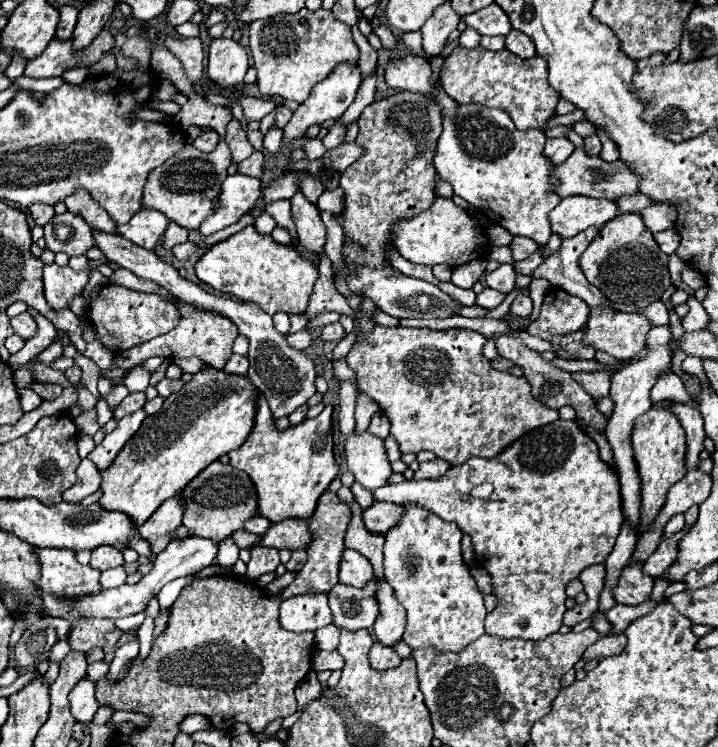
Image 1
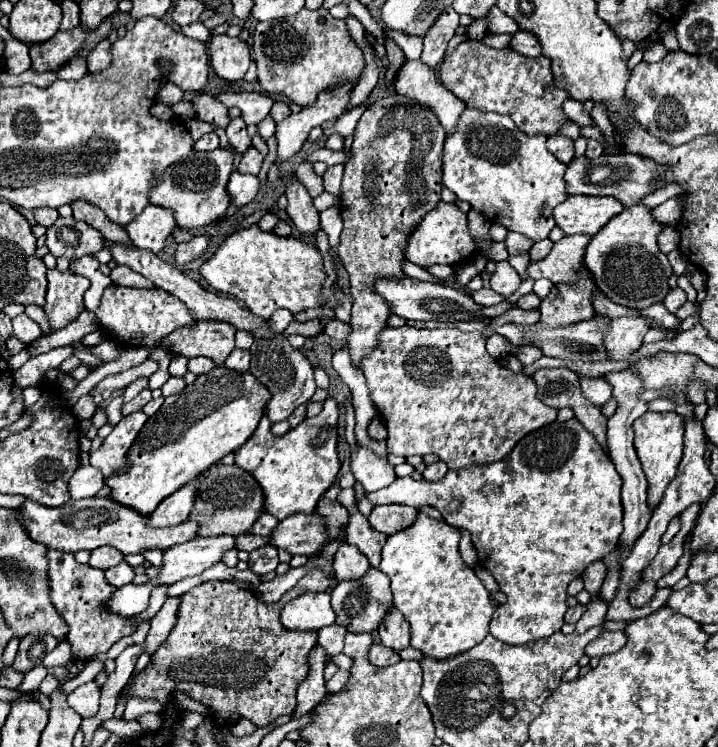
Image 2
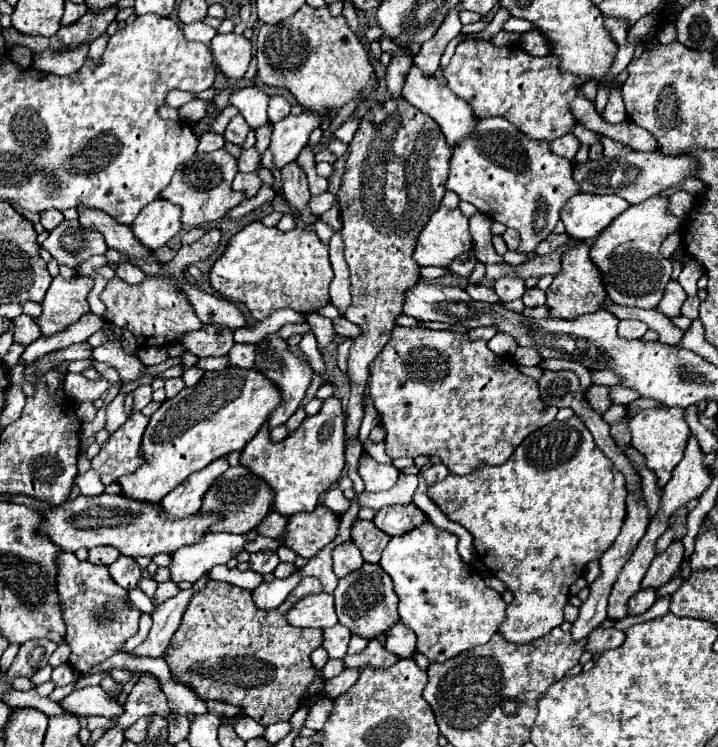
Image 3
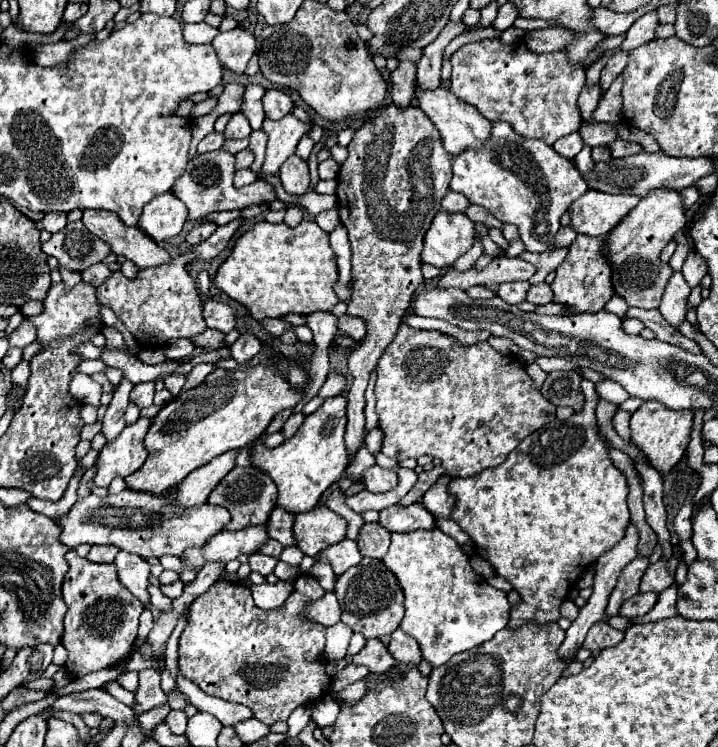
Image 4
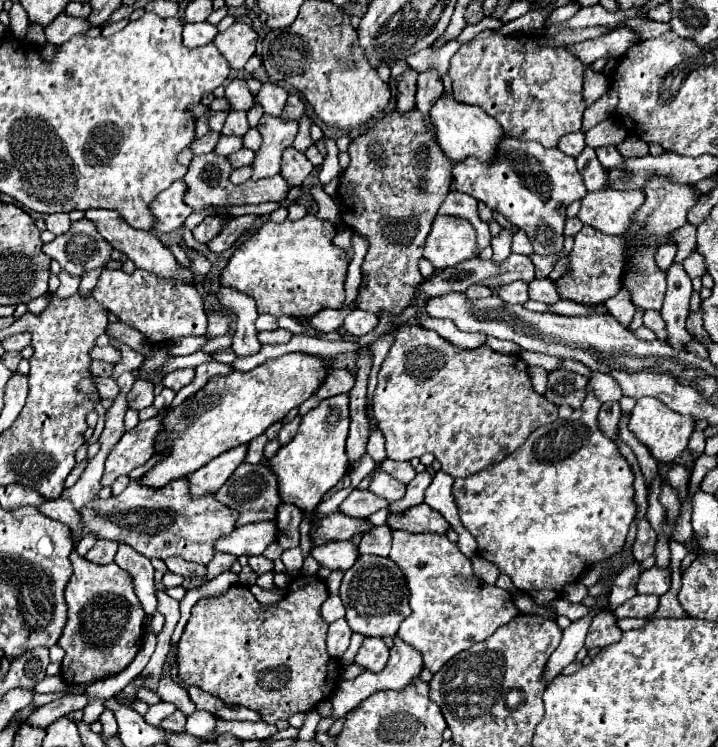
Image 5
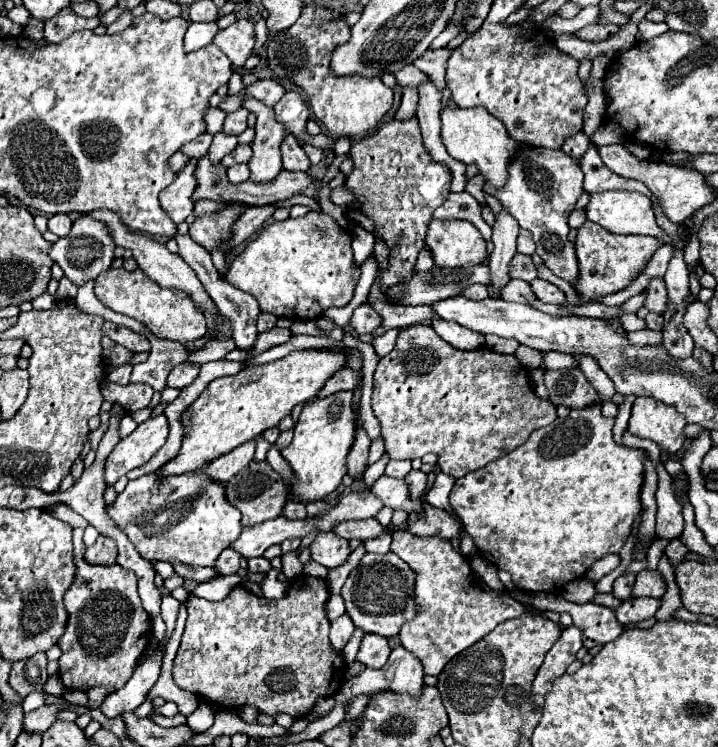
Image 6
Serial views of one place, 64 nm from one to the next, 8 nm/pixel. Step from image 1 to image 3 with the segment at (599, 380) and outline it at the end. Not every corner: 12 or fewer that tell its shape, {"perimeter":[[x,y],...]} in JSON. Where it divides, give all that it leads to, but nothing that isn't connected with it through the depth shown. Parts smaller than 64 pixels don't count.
{"perimeter":[[592,384],[586,390],[590,406],[604,414],[610,408],[610,388]]}

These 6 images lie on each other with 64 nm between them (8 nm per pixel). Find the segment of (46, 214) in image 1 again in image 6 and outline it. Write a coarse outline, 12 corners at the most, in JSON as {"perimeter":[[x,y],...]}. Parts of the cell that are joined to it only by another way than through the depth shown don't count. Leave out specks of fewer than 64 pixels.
{"perimeter":[[66,214],[48,218],[48,230],[66,236],[72,220]]}

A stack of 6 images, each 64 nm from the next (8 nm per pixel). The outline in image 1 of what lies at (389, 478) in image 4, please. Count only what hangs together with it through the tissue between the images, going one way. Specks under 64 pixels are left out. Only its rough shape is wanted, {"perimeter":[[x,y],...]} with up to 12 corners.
{"perimeter":[[352,432],[348,468],[368,490],[392,474],[384,440]]}

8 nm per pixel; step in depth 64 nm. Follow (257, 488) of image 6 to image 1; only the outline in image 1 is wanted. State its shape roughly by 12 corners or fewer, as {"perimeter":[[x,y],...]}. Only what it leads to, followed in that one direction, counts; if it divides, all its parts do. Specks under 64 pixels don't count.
{"perimeter":[[220,460],[186,488],[192,536],[228,538],[256,514],[250,476]]}

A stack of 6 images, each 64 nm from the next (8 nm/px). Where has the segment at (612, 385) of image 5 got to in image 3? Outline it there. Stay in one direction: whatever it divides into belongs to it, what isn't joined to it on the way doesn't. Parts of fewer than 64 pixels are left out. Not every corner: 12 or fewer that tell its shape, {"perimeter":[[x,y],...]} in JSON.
{"perimeter":[[612,386],[610,398],[616,404],[628,404],[638,394],[628,388]]}

